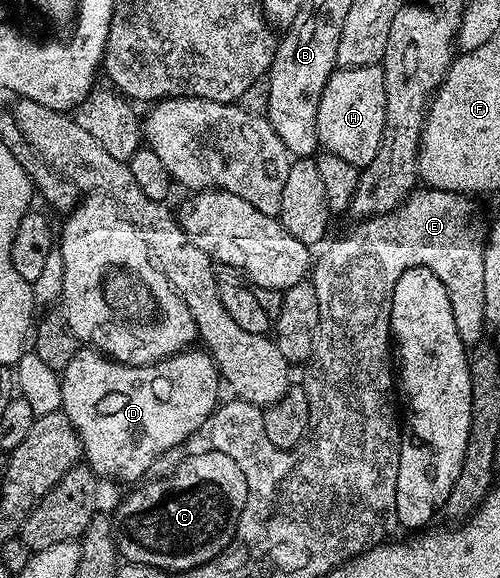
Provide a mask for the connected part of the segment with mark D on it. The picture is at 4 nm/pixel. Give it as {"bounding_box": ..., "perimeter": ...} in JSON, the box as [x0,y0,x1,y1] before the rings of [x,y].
{"bounding_box":[61,349,221,485],"perimeter":[[[81,349],[75,354],[73,361],[69,361],[69,365],[61,373],[61,397],[63,398],[61,410],[67,414],[69,421],[73,425],[73,429],[79,434],[79,440],[83,442],[83,455],[85,456],[86,466],[90,467],[100,480],[112,479],[115,483],[131,483],[127,485],[138,484],[144,478],[142,475],[146,476],[150,472],[153,461],[160,459],[166,451],[182,448],[182,443],[199,426],[202,428],[210,420],[221,399],[219,398],[221,376],[218,367],[215,365],[215,360],[211,358],[210,354],[203,349],[198,349],[199,351],[195,350],[179,351],[176,355],[170,355],[168,359],[160,359],[158,363],[152,363],[146,367],[133,367],[129,363],[117,363],[110,357],[104,357],[95,349]]]}

